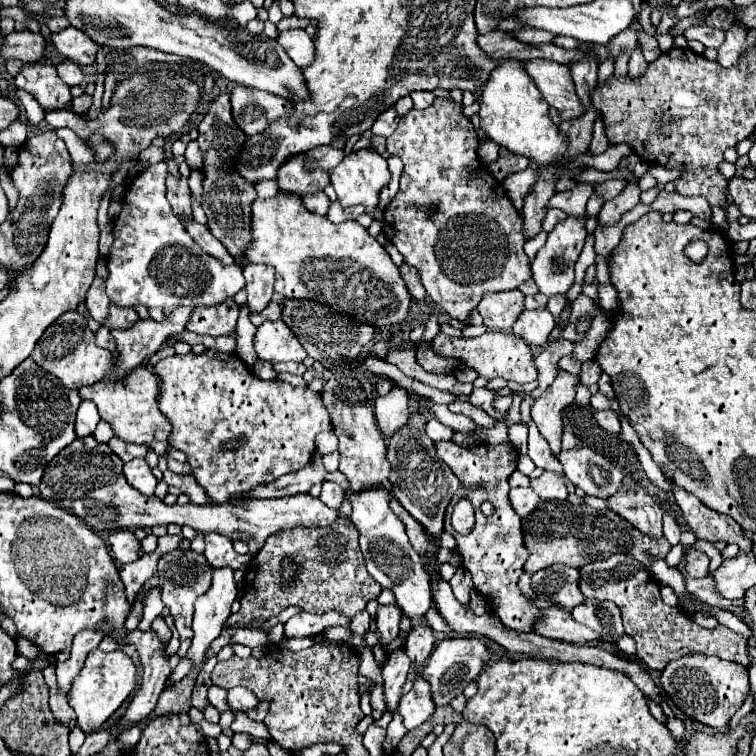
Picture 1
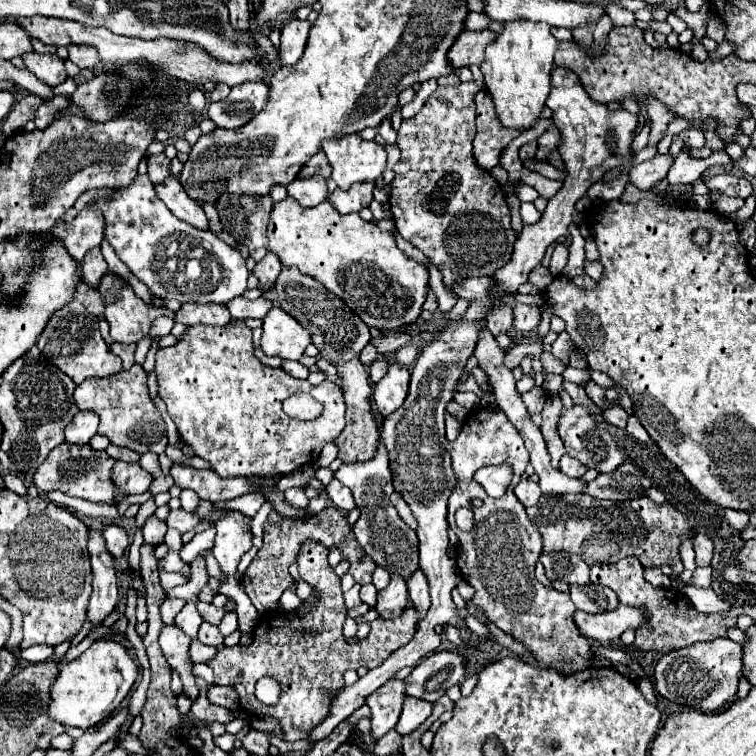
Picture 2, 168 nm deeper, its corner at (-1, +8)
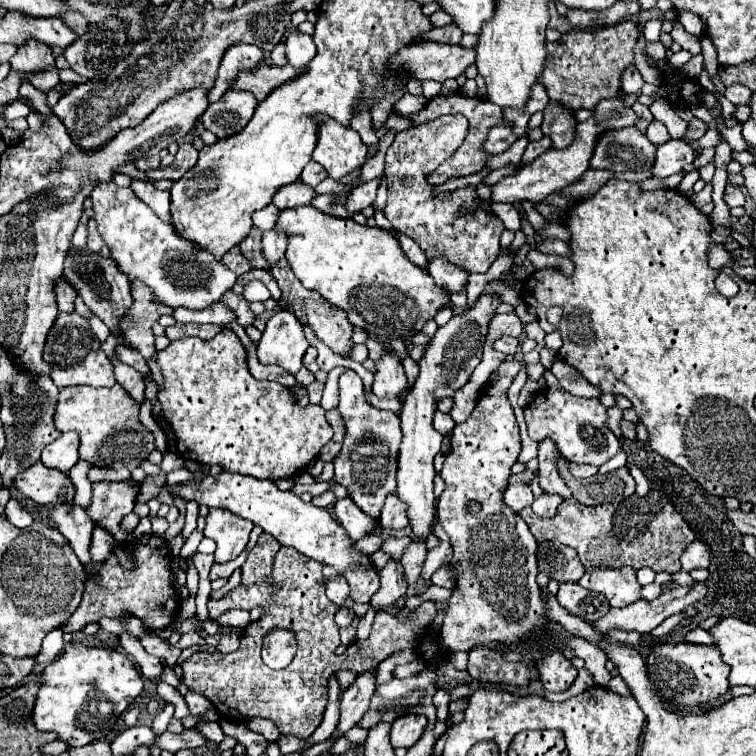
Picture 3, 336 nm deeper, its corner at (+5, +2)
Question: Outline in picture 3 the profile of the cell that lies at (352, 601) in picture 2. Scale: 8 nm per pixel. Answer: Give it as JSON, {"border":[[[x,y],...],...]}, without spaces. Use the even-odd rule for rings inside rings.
{"border":[[[343,575],[325,577],[325,593],[333,603],[337,603],[341,607],[343,601],[349,597],[349,585],[347,585],[345,577]]]}

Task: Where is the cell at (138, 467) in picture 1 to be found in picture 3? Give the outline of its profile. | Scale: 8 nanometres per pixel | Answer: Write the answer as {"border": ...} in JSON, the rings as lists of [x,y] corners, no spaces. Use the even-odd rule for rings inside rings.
{"border":[[[127,481],[121,483],[95,483],[93,497],[87,507],[89,517],[109,531],[117,541],[125,541],[125,533],[121,531],[121,519],[133,511],[137,497],[137,489]]]}

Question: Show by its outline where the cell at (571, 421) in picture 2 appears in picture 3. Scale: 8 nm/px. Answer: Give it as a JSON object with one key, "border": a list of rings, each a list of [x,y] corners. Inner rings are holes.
{"border":[[[559,385],[543,387],[539,393],[535,393],[533,401],[525,407],[525,420],[531,439],[553,439],[559,453],[573,463],[587,463],[599,467],[621,449],[619,439],[607,427],[607,407],[601,405],[599,399],[575,397]]]}

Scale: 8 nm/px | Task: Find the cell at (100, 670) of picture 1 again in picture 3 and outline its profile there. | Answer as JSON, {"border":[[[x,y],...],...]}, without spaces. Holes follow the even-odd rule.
{"border":[[[65,643],[63,653],[49,663],[37,677],[37,699],[33,705],[33,723],[39,731],[53,731],[57,739],[71,747],[81,747],[105,737],[119,715],[141,695],[143,679],[135,663],[119,651]]]}

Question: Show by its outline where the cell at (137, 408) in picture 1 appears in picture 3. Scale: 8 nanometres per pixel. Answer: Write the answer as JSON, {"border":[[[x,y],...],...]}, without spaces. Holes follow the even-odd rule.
{"border":[[[115,383],[109,389],[95,389],[81,385],[81,387],[65,387],[59,391],[57,413],[53,415],[53,421],[59,433],[75,431],[79,435],[81,461],[113,469],[127,467],[129,471],[133,471],[155,449],[153,435],[141,425],[137,415],[139,415],[139,405],[119,383]]]}

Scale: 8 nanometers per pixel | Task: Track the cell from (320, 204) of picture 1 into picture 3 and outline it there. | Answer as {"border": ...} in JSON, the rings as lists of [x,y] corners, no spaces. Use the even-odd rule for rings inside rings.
{"border":[[[293,183],[293,185],[281,187],[273,195],[273,201],[271,203],[279,210],[284,210],[299,207],[299,205],[309,205],[313,197],[315,197],[315,189],[311,189],[305,183]]]}

